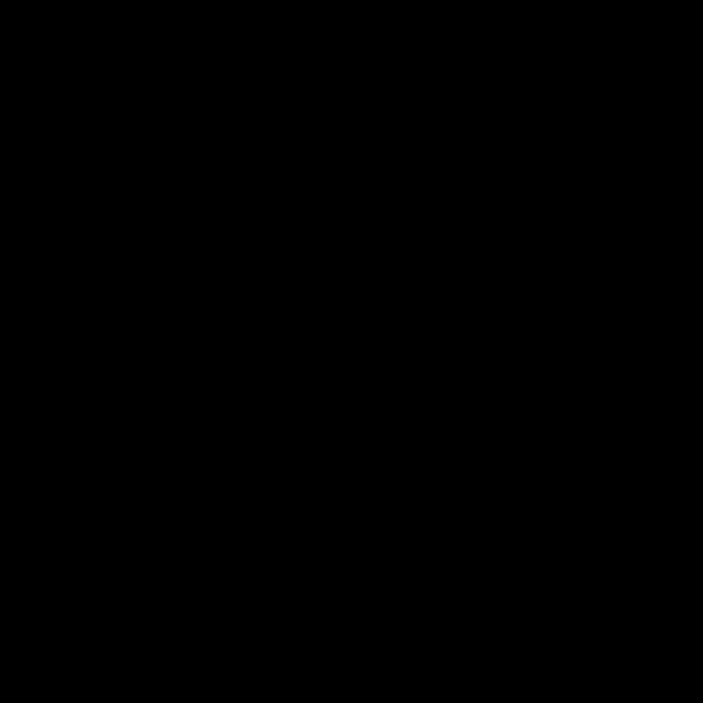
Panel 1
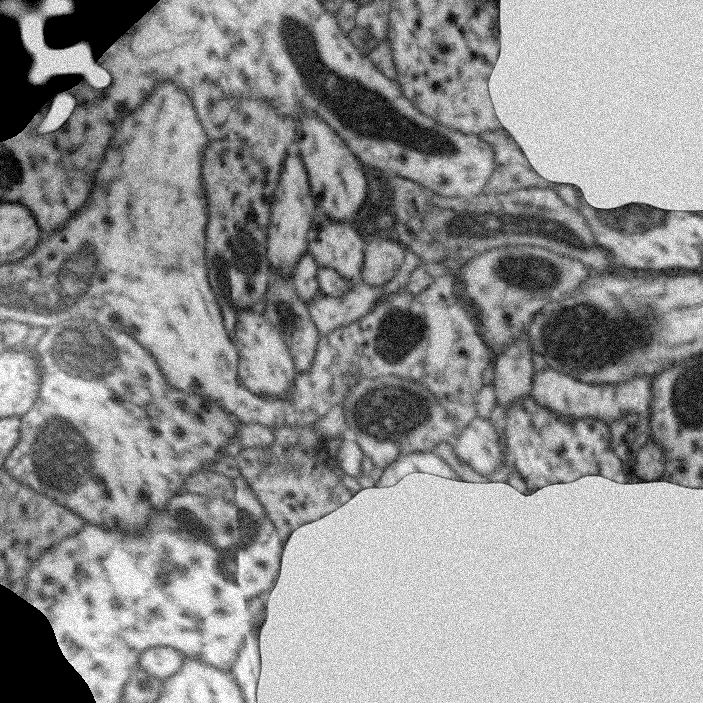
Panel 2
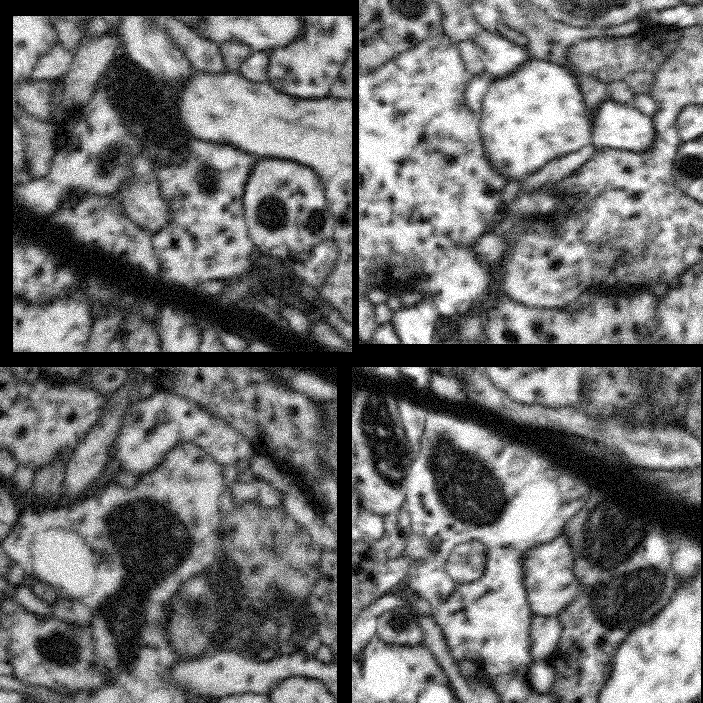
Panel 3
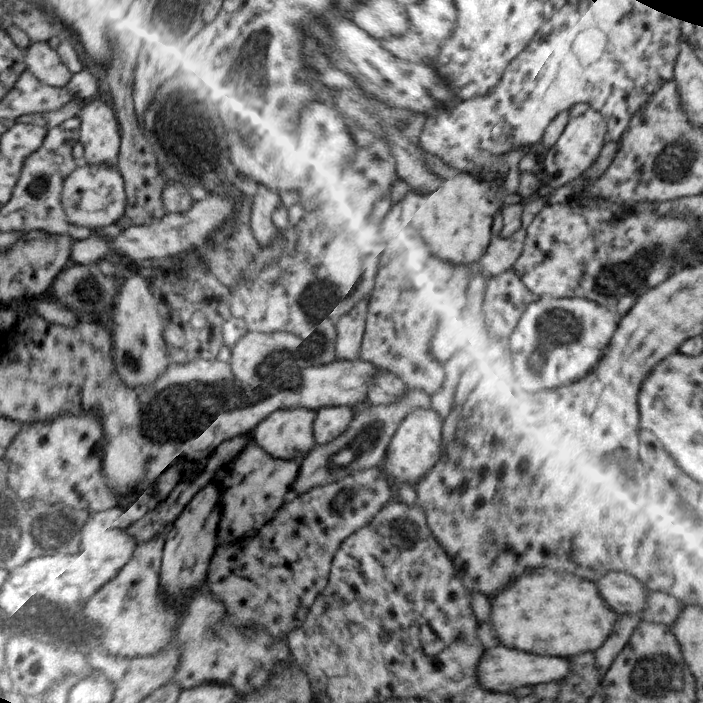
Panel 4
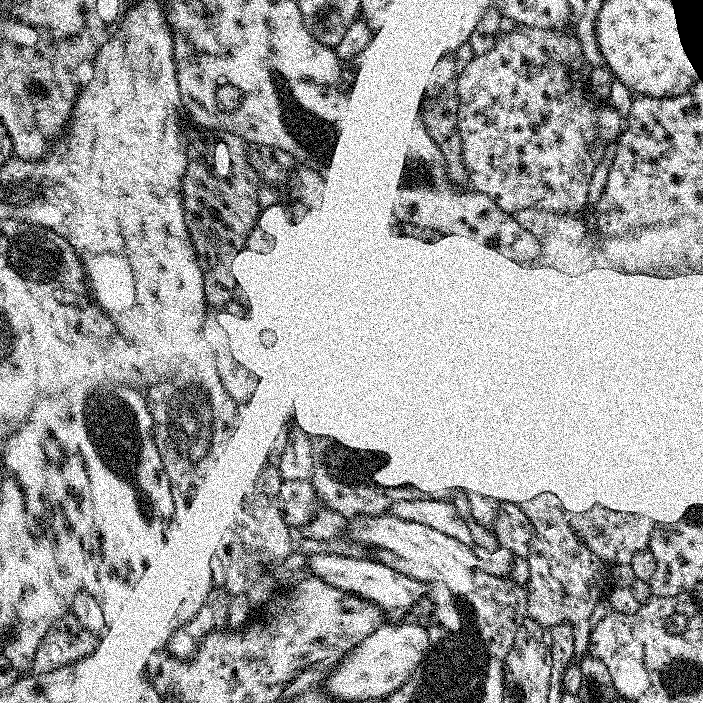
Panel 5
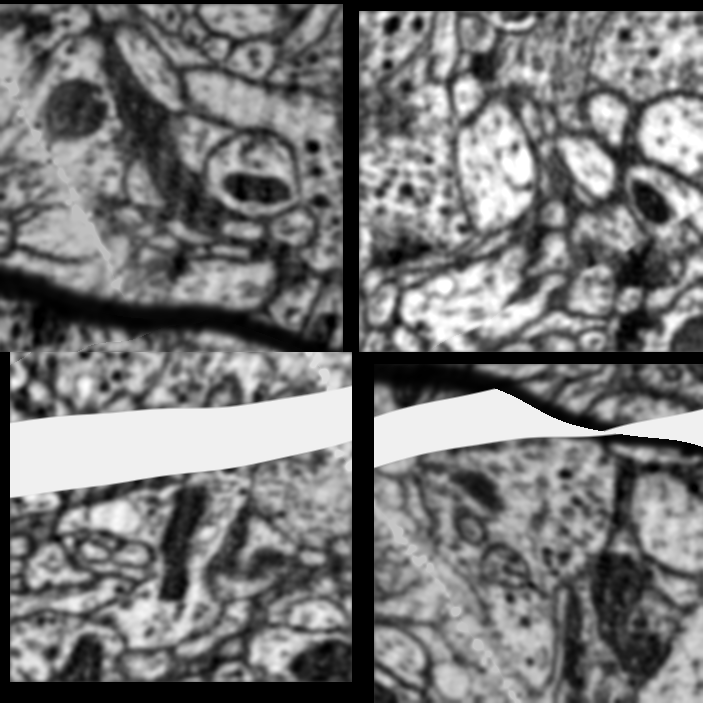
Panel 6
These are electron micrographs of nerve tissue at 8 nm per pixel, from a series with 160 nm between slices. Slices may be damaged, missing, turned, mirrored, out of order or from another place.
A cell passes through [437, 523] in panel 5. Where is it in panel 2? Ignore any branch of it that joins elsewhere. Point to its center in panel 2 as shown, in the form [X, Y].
[483, 447]

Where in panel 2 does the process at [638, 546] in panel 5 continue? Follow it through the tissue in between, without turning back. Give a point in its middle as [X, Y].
[625, 406]

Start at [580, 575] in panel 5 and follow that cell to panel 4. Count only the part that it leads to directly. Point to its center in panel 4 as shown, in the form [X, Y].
[237, 65]

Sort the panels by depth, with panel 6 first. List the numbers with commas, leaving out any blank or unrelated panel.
6, 3, 4, 2, 5

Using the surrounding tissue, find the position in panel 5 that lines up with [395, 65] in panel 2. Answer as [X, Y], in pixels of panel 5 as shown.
[452, 131]

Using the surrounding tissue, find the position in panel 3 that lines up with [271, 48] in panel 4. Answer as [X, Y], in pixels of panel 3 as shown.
[89, 496]

